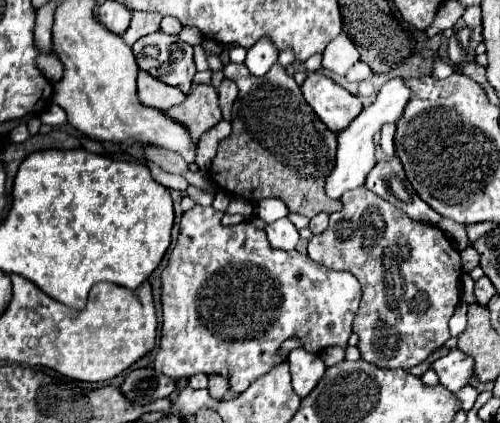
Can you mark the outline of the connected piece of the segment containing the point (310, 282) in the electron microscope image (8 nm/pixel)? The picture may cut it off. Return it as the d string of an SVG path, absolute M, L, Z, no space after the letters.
M194 205L190 211L186 211L182 215L182 223L180 223L180 235L178 235L178 243L176 249L172 249L170 257L168 257L168 265L162 271L162 337L160 337L160 349L158 355L154 359L154 369L158 373L164 373L170 379L182 379L182 377L192 377L196 373L204 373L204 375L222 375L224 379L228 379L230 383L230 391L232 393L242 393L252 381L256 381L256 377L268 373L268 369L274 363L280 363L284 359L276 359L278 347L282 345L282 341L290 339L290 337L300 337L302 347L306 351L318 353L326 347L338 345L338 347L346 347L346 341L352 333L352 319L358 311L358 303L362 297L362 289L358 279L352 273L344 273L344 271L332 271L326 267L320 267L316 261L312 261L308 255L294 251L282 251L282 249L272 249L266 233L262 229L256 229L254 225L250 225L248 221L242 221L238 225L232 227L224 227L220 223L222 213L216 211L214 207L202 207L202 205Z

